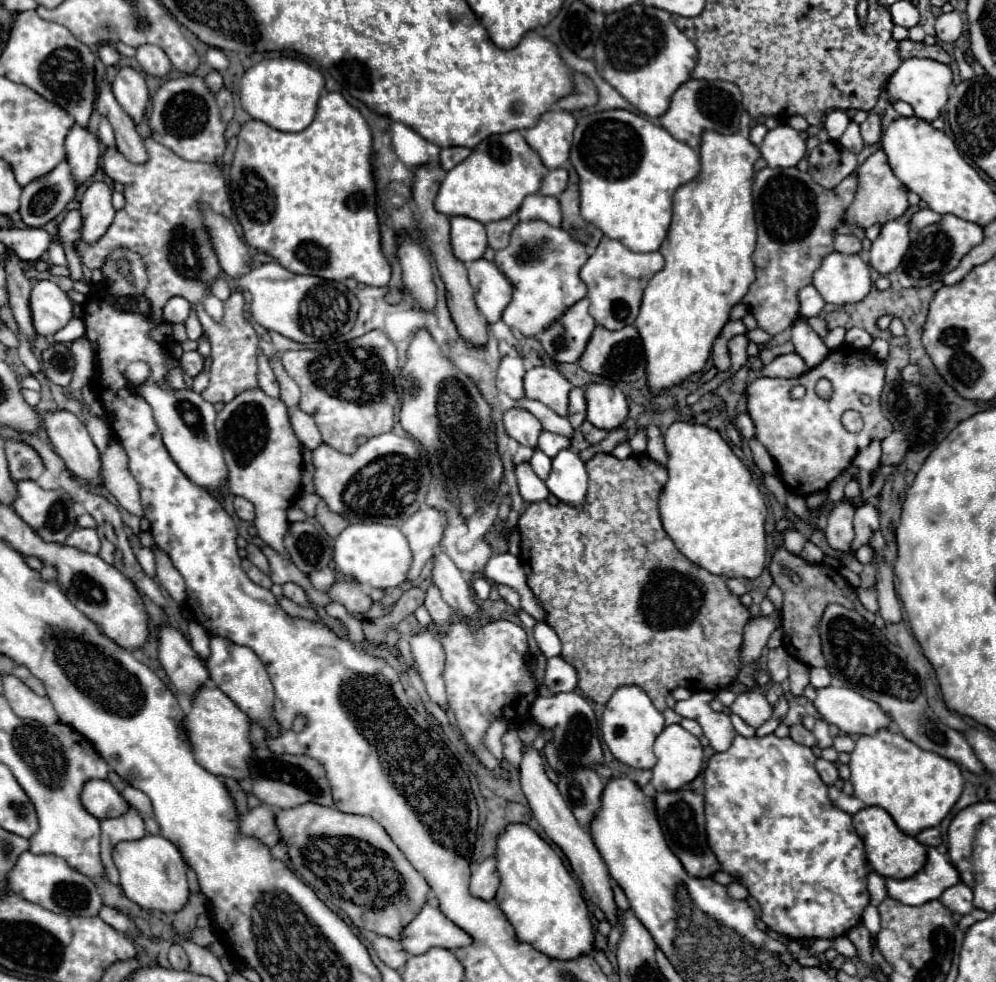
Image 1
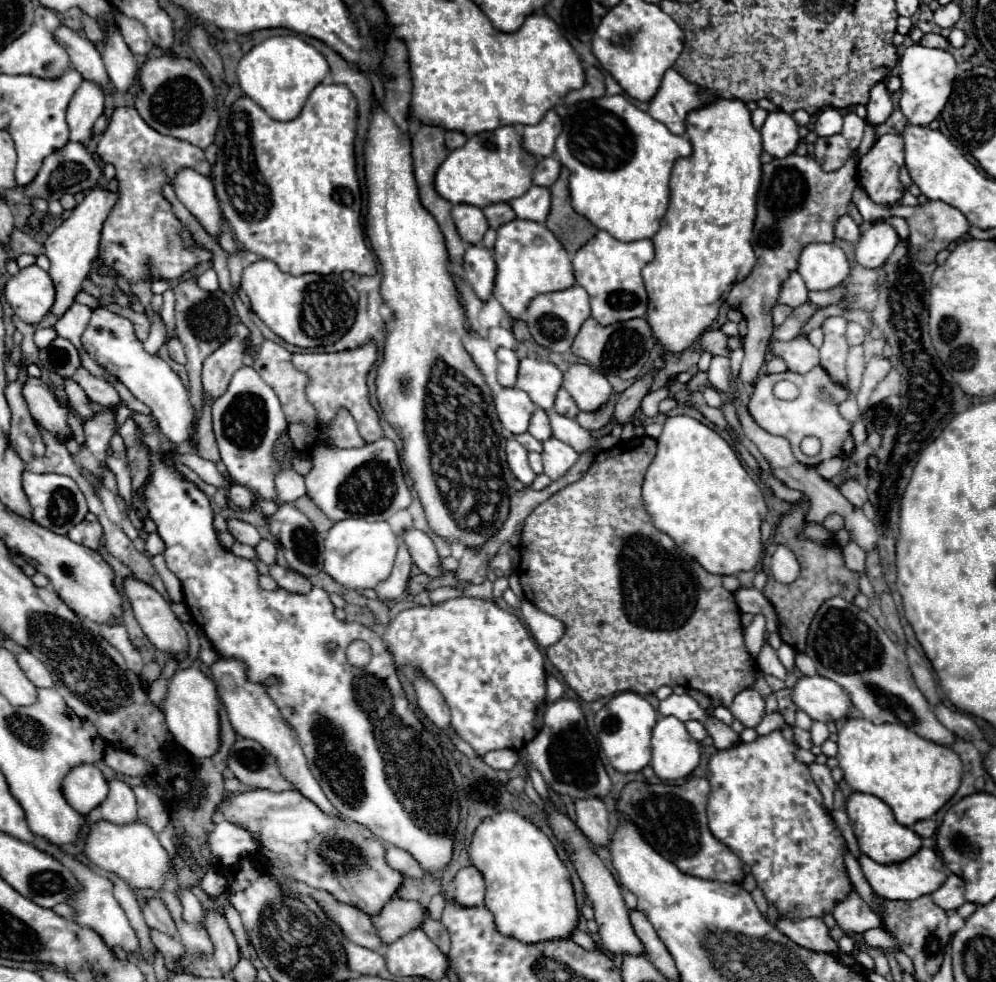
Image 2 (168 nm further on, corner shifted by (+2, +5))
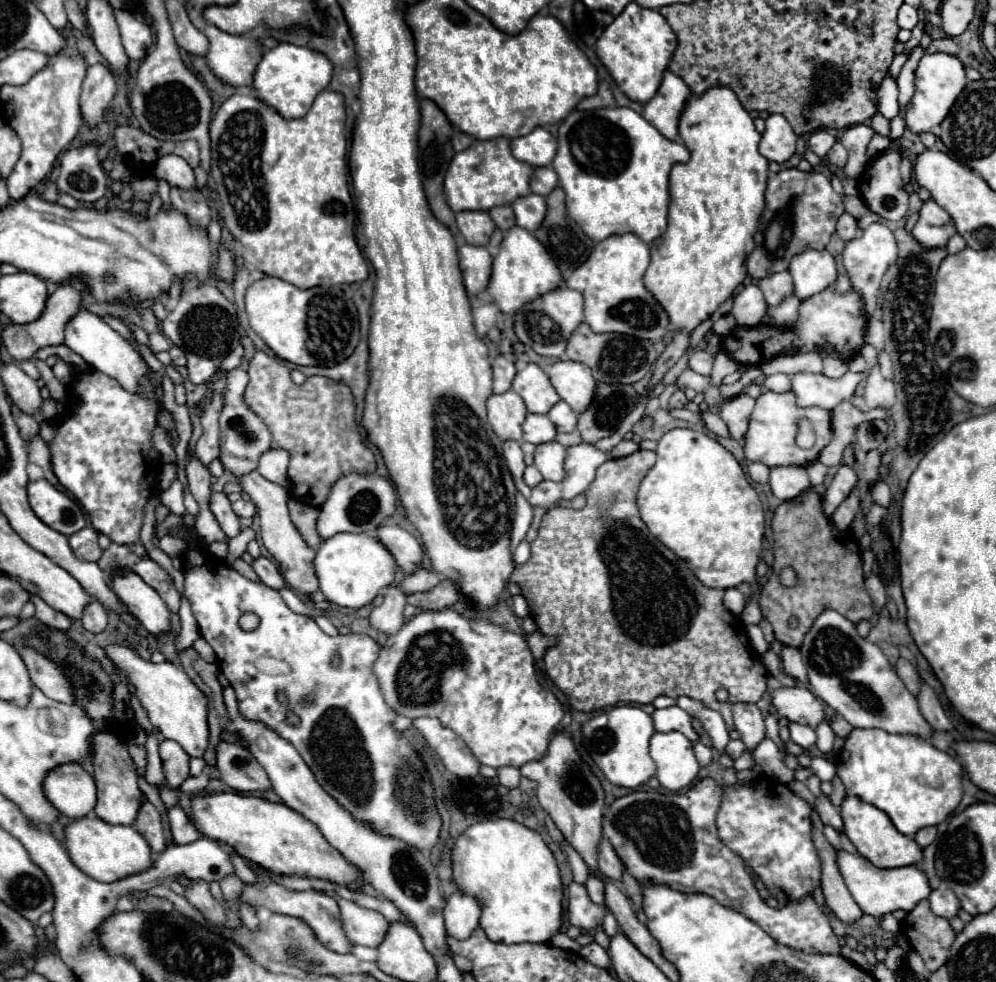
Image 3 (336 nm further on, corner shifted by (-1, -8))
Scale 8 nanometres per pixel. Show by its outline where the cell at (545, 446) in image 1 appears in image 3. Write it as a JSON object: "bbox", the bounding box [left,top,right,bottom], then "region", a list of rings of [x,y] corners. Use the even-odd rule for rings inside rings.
{"bbox":[522,413,556,445],"region":[[[530,413],[522,425],[522,441],[540,445],[546,441],[552,441],[556,437],[556,427],[552,427],[552,421],[546,415],[536,415]]]}

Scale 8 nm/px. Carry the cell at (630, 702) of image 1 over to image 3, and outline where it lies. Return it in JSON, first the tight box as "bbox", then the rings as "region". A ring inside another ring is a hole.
{"bbox":[582,705,656,789],"region":[[[616,705],[594,715],[582,725],[584,747],[590,753],[592,761],[600,767],[610,783],[628,789],[636,789],[638,785],[646,783],[656,771],[656,765],[648,753],[648,741],[652,733],[652,717],[634,705]]]}

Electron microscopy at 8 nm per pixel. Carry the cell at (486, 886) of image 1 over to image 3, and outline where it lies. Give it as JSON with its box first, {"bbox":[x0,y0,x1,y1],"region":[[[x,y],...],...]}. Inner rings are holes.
{"bbox":[442,891,480,939],"region":[[[456,891],[446,899],[442,913],[446,921],[446,933],[454,939],[468,939],[478,927],[480,903],[474,897]]]}

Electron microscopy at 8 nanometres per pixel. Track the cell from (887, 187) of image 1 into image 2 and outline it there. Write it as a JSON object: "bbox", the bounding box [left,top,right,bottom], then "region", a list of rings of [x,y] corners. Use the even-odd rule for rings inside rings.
{"bbox":[857,134,903,206],"region":[[[899,134],[877,138],[873,148],[859,160],[857,174],[861,188],[875,204],[893,206],[903,198],[899,170],[903,166],[903,140]]]}

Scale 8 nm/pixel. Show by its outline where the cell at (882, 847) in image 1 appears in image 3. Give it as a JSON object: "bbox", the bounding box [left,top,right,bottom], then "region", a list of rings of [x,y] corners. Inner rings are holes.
{"bbox":[842,795,922,867],"region":[[[846,795],[842,805],[842,819],[844,819],[844,833],[852,841],[852,845],[860,851],[862,857],[866,857],[870,863],[876,867],[906,867],[906,865],[916,865],[922,861],[922,849],[916,845],[914,839],[900,835],[888,815],[880,811],[878,807],[872,807],[858,799],[856,795]]]}

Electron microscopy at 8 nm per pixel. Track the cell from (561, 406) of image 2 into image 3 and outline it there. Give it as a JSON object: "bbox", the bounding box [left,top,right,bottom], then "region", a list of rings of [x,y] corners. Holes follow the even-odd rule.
{"bbox":[548,401,578,433],"region":[[[558,401],[550,411],[548,411],[548,419],[556,425],[556,431],[558,433],[572,433],[576,429],[576,419],[578,419],[578,413],[568,407],[568,403],[564,401]]]}

